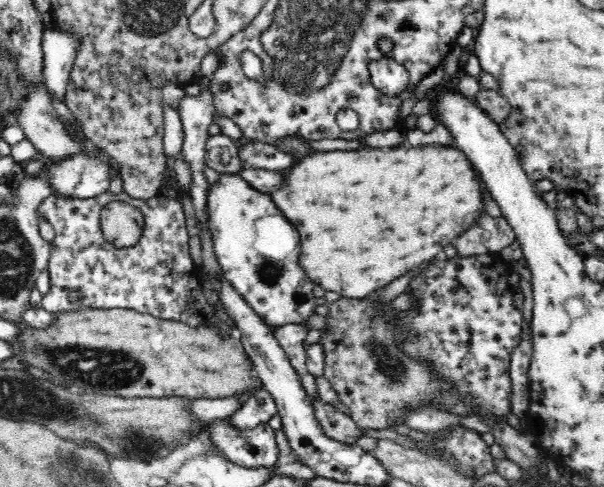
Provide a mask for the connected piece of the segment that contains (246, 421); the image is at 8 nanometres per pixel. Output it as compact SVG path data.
M266 389L259 390L257 395L233 414L233 424L237 426L256 426L260 422L268 422L279 414L278 403L274 401L272 393Z

